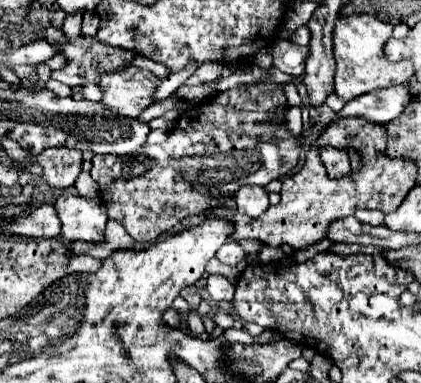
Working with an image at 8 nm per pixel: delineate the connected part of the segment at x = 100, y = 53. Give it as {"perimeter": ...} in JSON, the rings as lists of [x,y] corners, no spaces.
{"perimeter":[[[46,27],[40,31],[40,39],[52,43],[52,45],[58,45],[58,51],[66,57],[66,67],[60,69],[60,71],[52,71],[52,79],[56,81],[62,81],[70,87],[84,87],[86,83],[96,83],[96,77],[100,77],[100,73],[108,73],[108,69],[128,69],[132,59],[138,57],[138,53],[132,53],[132,51],[126,51],[126,49],[116,49],[112,45],[102,45],[98,37],[66,37],[62,33],[62,29],[56,29],[56,27]]]}

